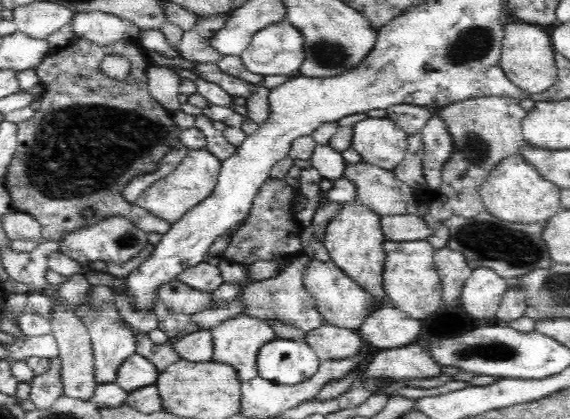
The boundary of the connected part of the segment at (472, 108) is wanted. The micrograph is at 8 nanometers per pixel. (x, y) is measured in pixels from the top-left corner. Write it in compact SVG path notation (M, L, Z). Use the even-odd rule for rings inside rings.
M502 96L467 99L436 110L438 117L446 122L446 129L454 140L454 152L444 163L443 181L434 191L430 206L427 206L424 215L420 214L424 223L431 229L432 235L426 241L429 241L434 250L446 247L450 240L444 221L455 216L470 218L485 211L479 189L498 163L516 154L524 145L525 135L521 123L526 112L518 98Z

